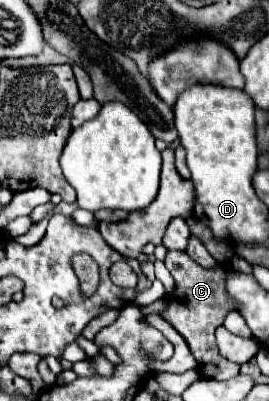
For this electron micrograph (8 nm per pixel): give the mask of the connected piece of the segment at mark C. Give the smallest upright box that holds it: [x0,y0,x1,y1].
[160,251,240,381]

